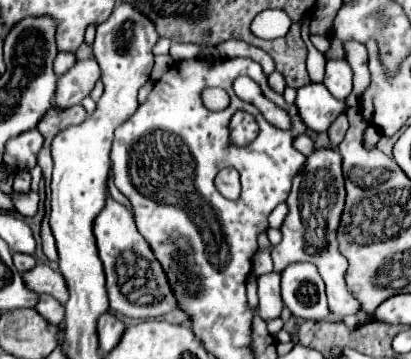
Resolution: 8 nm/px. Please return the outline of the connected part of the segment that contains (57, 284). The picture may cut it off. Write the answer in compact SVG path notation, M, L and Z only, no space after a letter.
M38 264L36 268L32 268L28 274L24 274L24 280L28 282L30 290L38 290L38 292L46 292L56 296L60 302L68 302L68 286L66 280L60 272L52 270L46 264Z

